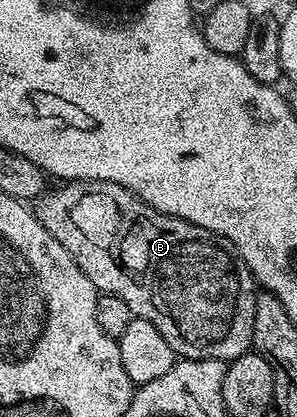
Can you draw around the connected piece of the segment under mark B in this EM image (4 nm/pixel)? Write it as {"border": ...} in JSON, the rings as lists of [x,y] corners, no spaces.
{"border":[[[70,180],[59,186],[59,190],[47,189],[37,199],[34,215],[64,244],[99,294],[120,296],[134,317],[148,320],[168,340],[179,359],[220,360],[229,364],[251,349],[256,283],[242,257],[225,238],[182,218],[160,213],[120,184]]]}

